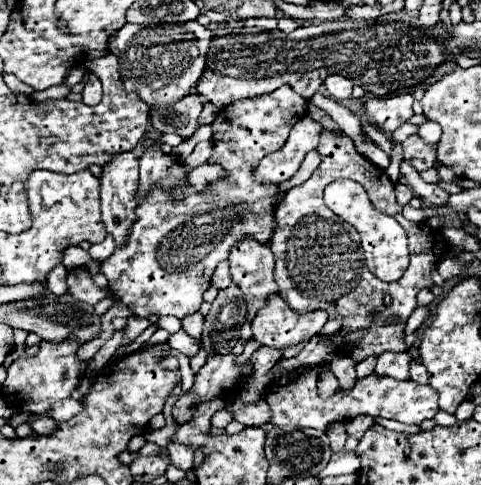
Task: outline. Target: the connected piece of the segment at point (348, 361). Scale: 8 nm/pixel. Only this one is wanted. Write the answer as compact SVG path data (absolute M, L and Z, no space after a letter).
M333 357L329 363L333 375L339 379L339 385L343 389L351 389L357 375L355 375L355 359L353 357Z

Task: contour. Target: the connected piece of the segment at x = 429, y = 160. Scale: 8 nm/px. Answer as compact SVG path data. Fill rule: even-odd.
M411 135L403 141L401 147L403 147L403 161L411 163L417 171L425 171L433 167L437 145L427 145L419 139L419 135Z

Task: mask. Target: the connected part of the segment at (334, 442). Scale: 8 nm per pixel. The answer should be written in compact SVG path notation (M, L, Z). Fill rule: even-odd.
M333 423L333 425L327 429L327 437L331 439L331 449L333 449L333 451L343 449L343 447L345 447L345 439L347 439L345 425L343 425L343 423Z

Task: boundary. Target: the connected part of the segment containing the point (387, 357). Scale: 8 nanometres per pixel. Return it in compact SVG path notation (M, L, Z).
M389 351L389 353L381 353L375 373L379 375L387 375L393 379L409 379L409 365L411 365L413 357L407 351Z

